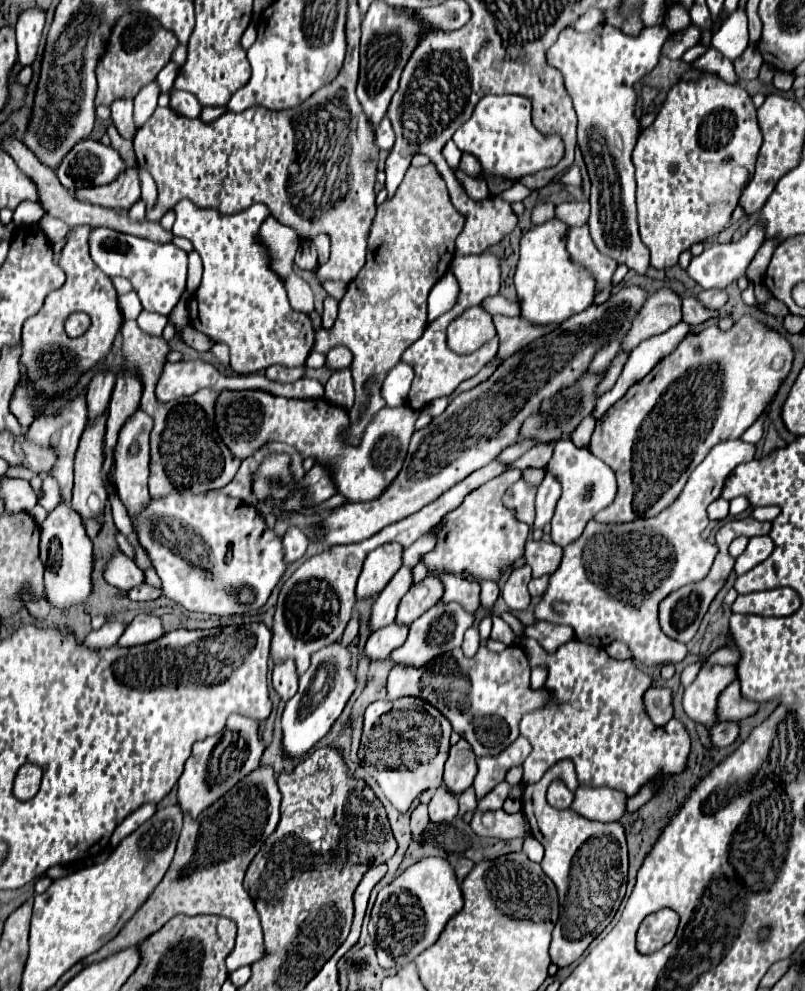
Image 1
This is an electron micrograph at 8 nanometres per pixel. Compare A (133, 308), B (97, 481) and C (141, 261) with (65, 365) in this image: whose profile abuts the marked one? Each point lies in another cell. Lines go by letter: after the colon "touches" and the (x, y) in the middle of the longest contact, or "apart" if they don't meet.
A: touches (118, 307)
B: apart
C: touches (93, 260)

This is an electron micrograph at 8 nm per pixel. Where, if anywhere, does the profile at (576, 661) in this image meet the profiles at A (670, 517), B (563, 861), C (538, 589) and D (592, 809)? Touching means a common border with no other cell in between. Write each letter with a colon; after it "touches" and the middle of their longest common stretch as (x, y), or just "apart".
A: touches (589, 643)
B: touches (554, 765)
C: apart
D: touches (606, 786)

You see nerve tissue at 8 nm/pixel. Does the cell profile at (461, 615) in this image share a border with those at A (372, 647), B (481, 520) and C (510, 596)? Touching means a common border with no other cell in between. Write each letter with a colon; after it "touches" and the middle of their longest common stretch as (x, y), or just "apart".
A: touches (402, 643)
B: touches (459, 603)
C: apart

